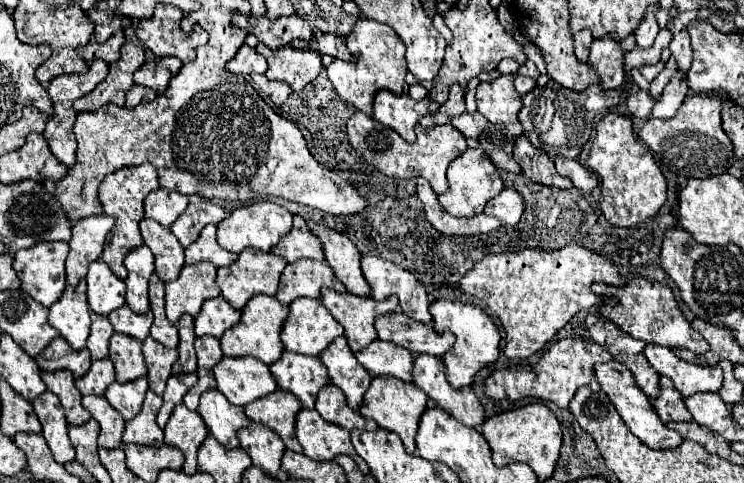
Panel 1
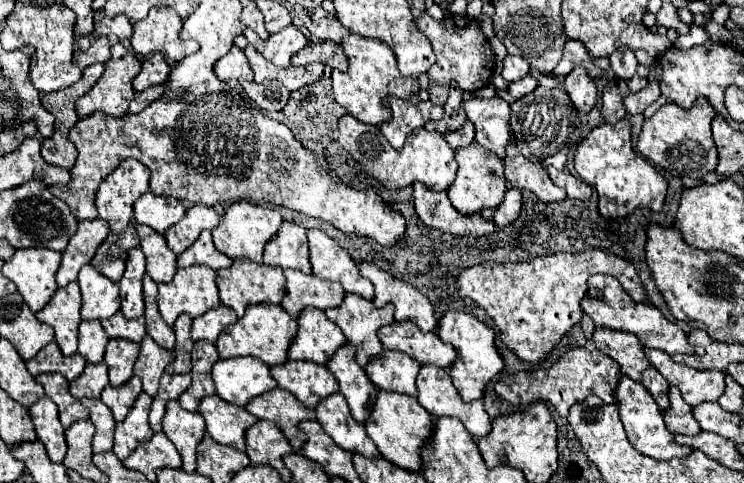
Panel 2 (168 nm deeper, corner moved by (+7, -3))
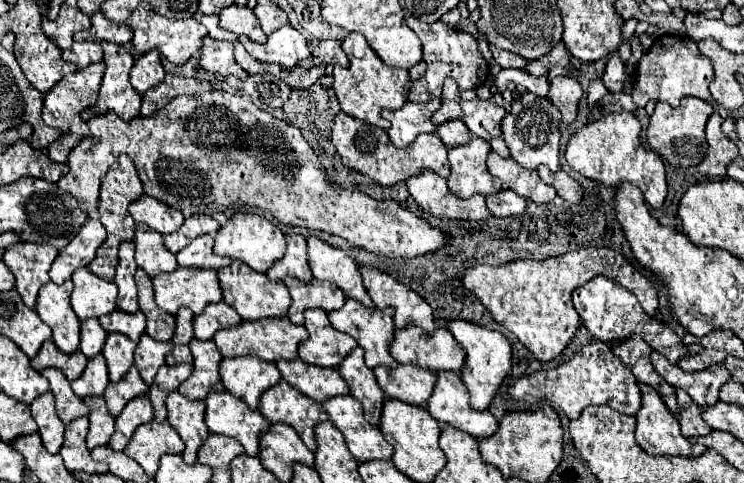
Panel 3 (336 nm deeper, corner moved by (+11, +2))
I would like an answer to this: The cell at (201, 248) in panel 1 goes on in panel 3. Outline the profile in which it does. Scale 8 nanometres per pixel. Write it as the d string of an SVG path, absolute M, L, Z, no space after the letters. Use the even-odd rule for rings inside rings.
M198 236L196 240L192 240L186 248L182 248L176 258L180 266L196 266L196 268L222 268L230 264L230 258L226 256L216 256L212 252L212 244L214 238L212 236Z

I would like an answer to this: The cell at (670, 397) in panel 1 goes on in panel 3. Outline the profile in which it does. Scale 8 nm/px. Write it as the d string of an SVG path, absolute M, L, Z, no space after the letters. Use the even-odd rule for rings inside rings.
M676 390L676 396L678 396L678 412L680 412L680 428L682 428L682 434L686 438L690 436L708 436L712 432L712 428L708 428L708 424L702 420L700 416L700 408L696 408L696 404L692 404L690 396L684 392L684 390Z

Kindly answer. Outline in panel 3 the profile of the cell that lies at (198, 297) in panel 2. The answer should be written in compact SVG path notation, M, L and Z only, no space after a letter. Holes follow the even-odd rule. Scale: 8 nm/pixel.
M178 266L170 274L158 274L154 280L156 304L176 314L180 306L188 306L194 314L200 314L208 304L222 300L216 270L212 268L184 268Z

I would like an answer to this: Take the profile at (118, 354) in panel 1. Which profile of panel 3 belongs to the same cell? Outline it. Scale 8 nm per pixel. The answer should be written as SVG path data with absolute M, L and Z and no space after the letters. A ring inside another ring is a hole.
M120 332L108 334L102 354L108 364L110 382L118 382L128 372L128 368L132 366L134 348L136 348L136 344L132 340L128 340L124 334L120 334Z

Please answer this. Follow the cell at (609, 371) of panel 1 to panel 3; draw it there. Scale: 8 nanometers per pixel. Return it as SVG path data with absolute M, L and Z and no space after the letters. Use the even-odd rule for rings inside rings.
M638 384L640 394L642 394L642 406L640 412L634 414L636 418L636 442L642 446L642 450L650 456L700 456L706 452L702 444L690 444L682 434L680 434L680 424L678 420L670 414L666 404L662 402L660 394L648 386L648 384Z

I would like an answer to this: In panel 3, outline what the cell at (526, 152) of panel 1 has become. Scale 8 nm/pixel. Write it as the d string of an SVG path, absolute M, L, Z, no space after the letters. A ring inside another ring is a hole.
M490 152L488 172L502 180L502 188L514 190L532 202L550 202L556 198L556 190L546 184L536 170L528 170L522 164L516 164L512 158L502 158L496 152Z

